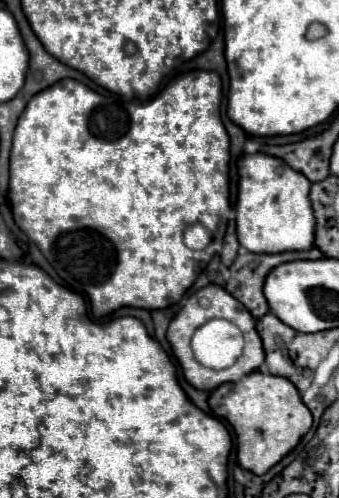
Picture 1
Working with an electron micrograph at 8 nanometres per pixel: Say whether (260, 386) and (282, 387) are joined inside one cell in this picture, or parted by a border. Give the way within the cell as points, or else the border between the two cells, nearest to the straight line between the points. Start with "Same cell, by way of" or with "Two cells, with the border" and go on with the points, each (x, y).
Same cell, by way of (266, 381)

